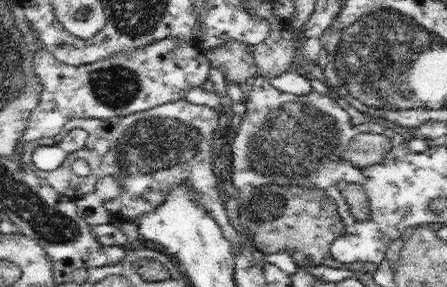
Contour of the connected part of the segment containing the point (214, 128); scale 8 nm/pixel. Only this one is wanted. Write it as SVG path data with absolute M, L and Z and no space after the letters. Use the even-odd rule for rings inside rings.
M179 99L179 101L165 103L147 111L131 113L123 117L115 116L108 120L73 118L63 126L57 137L53 137L53 141L58 144L73 128L81 128L87 131L88 137L85 147L70 153L65 161L53 171L42 171L34 166L32 153L39 147L37 141L30 141L21 145L21 153L18 154L21 155L19 159L23 159L23 164L29 166L40 178L46 179L59 195L67 196L74 201L81 199L81 197L95 191L97 179L110 175L119 182L121 193L119 197L116 197L114 200L105 201L103 205L108 209L111 216L128 220L129 222L137 222L137 219L141 219L145 213L151 213L151 211L157 209L165 201L165 195L171 191L171 187L175 187L175 185L188 185L188 187L192 187L198 193L200 206L209 215L213 216L213 219L220 225L223 235L225 235L235 253L241 251L243 247L252 247L256 251L254 246L247 244L249 240L243 238L243 235L235 230L235 227L228 218L226 205L219 199L221 195L217 190L217 176L213 173L214 158L212 145L215 138L225 131L225 123L220 110L215 110L206 105L197 105L185 99ZM75 159L83 159L89 164L91 173L87 177L79 177L71 171L72 161Z

